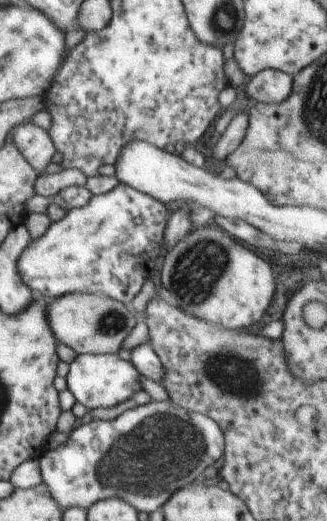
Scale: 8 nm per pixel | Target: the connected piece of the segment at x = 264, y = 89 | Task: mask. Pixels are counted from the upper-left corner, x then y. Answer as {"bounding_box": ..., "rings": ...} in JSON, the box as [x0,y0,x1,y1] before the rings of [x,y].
{"bounding_box":[246,68,294,104],"rings":[[[266,68],[252,77],[247,83],[246,92],[258,102],[279,104],[290,95],[294,85],[293,78],[283,71]]]}

